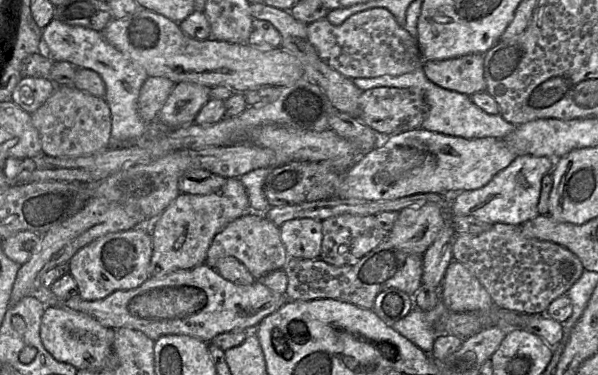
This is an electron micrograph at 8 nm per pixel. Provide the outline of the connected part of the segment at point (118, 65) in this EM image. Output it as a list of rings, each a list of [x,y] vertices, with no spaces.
[[[54,18],[42,28],[42,49],[54,61],[68,61],[75,67],[94,70],[101,76],[106,87],[104,99],[108,103],[111,111],[111,145],[135,143],[148,135],[150,132],[150,124],[143,121],[138,113],[140,89],[149,77],[143,66],[128,58],[124,53],[109,43],[101,32],[82,26],[72,26]]]

